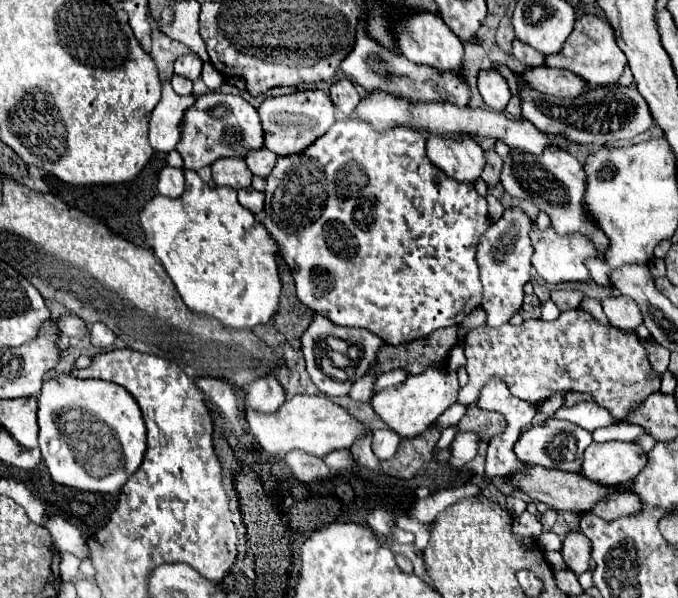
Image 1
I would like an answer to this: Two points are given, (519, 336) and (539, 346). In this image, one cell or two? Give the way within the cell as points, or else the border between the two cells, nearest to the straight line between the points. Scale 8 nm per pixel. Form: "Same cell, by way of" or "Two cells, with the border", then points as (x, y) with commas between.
Same cell, by way of (529, 342)

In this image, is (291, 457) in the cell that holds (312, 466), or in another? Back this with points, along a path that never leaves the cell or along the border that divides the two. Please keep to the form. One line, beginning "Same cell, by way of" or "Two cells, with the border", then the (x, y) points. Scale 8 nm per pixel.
Same cell, by way of (307, 469)

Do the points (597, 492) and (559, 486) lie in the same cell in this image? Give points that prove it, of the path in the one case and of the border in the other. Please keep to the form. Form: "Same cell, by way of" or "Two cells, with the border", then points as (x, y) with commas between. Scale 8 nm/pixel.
Same cell, by way of (565, 494)

